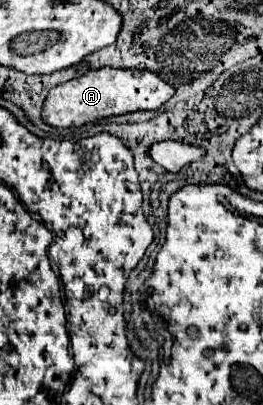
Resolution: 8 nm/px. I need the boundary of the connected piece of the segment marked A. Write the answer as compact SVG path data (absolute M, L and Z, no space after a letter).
M100 68L86 72L80 78L74 78L66 84L52 88L46 96L42 116L48 118L50 126L56 128L70 128L82 126L100 118L128 114L136 110L158 110L176 94L176 88L162 80L152 70L118 70L118 68Z

